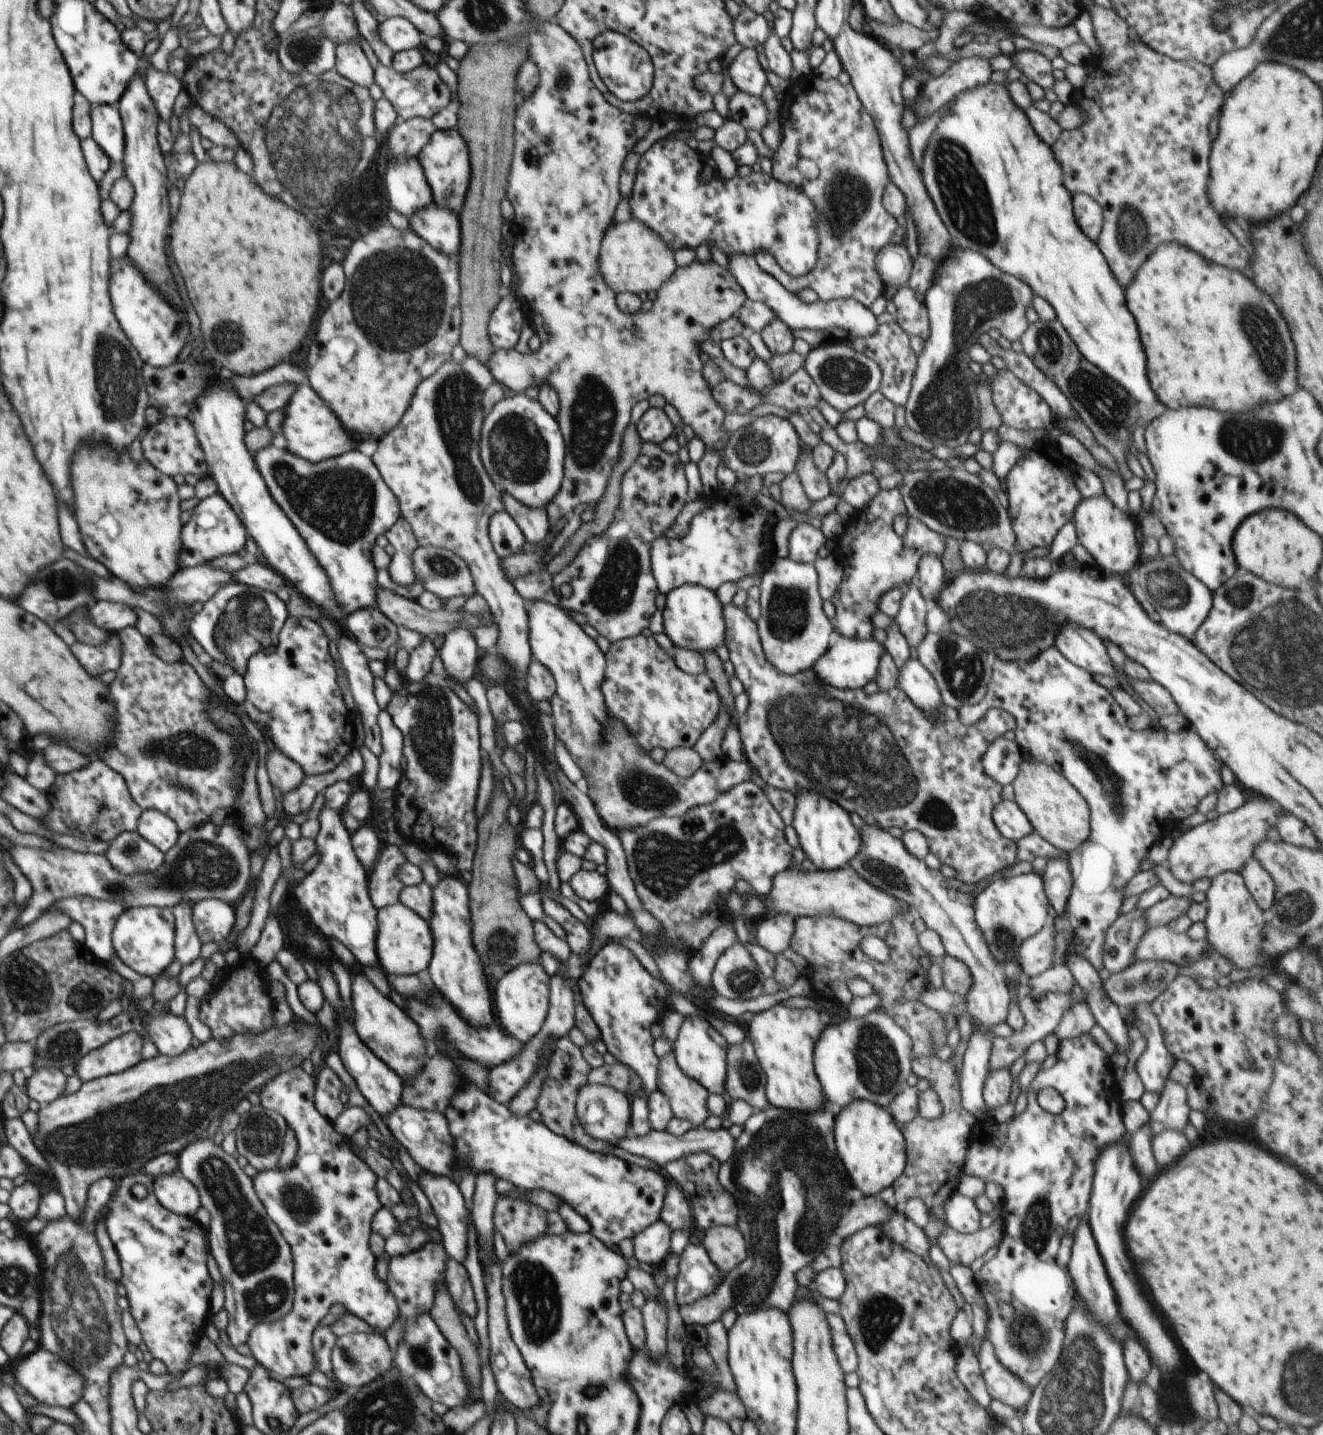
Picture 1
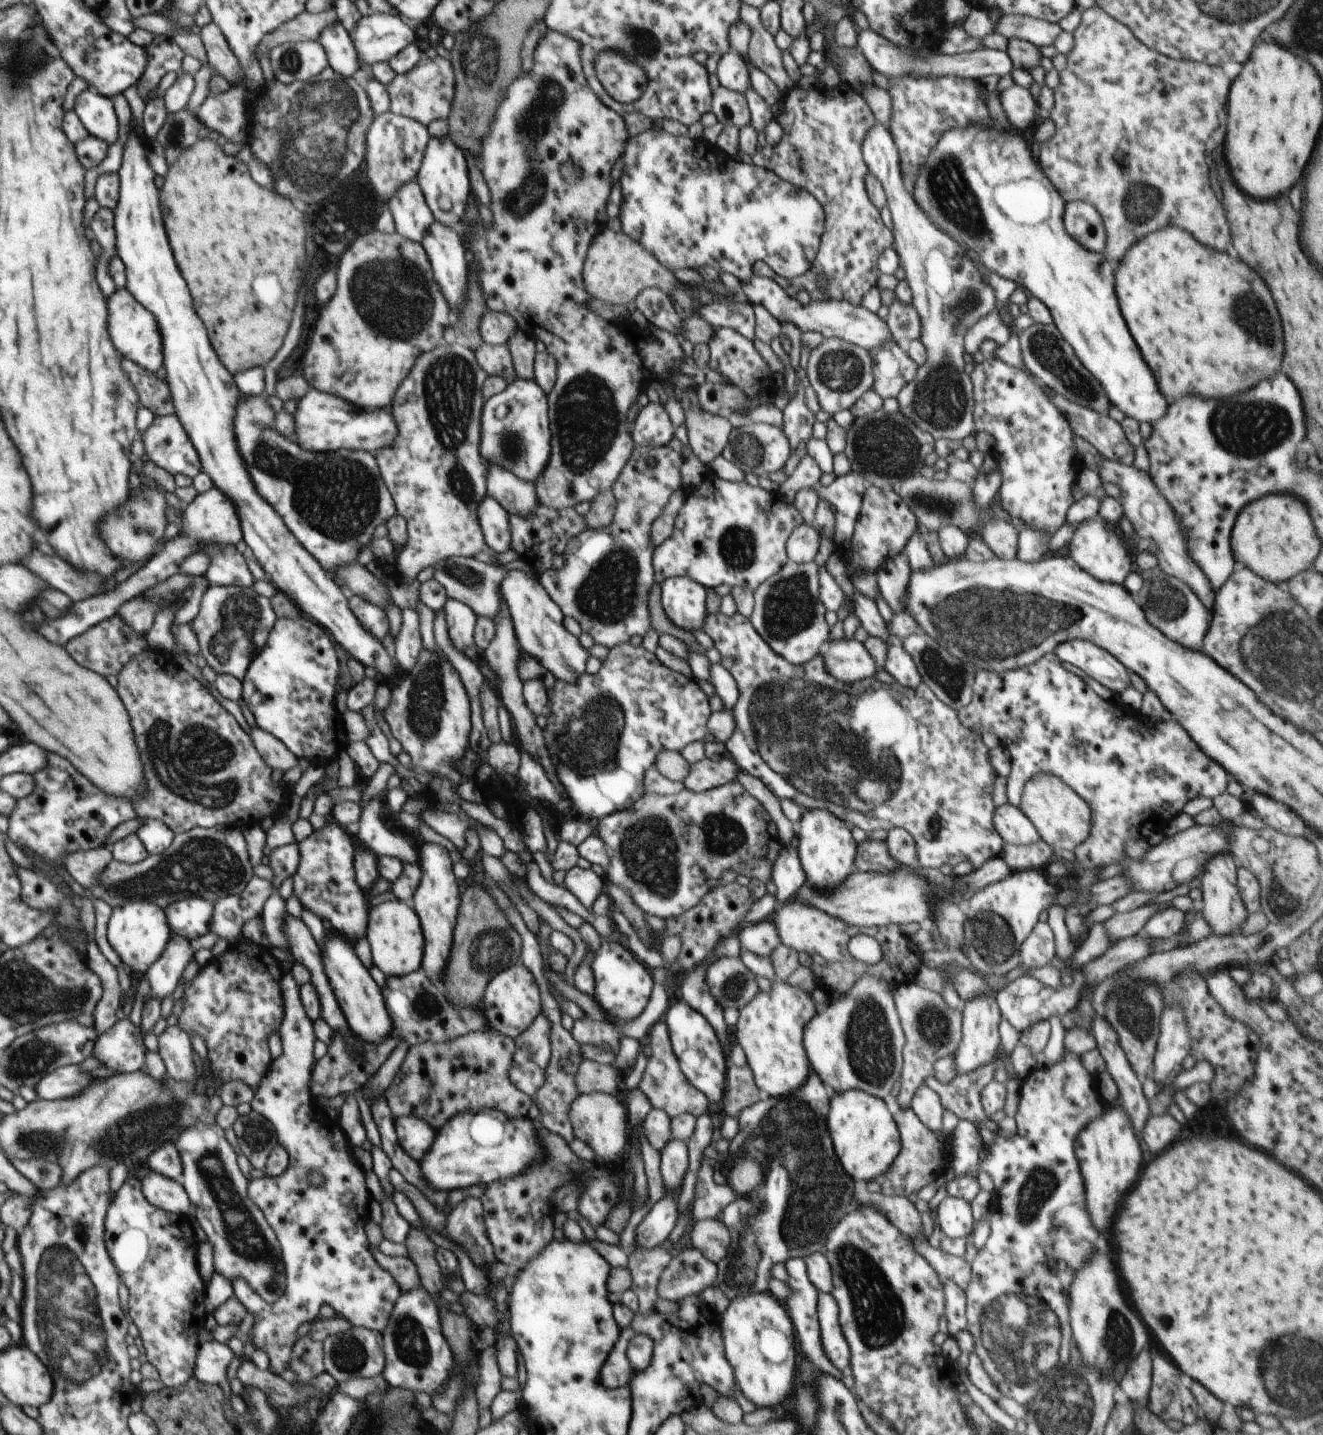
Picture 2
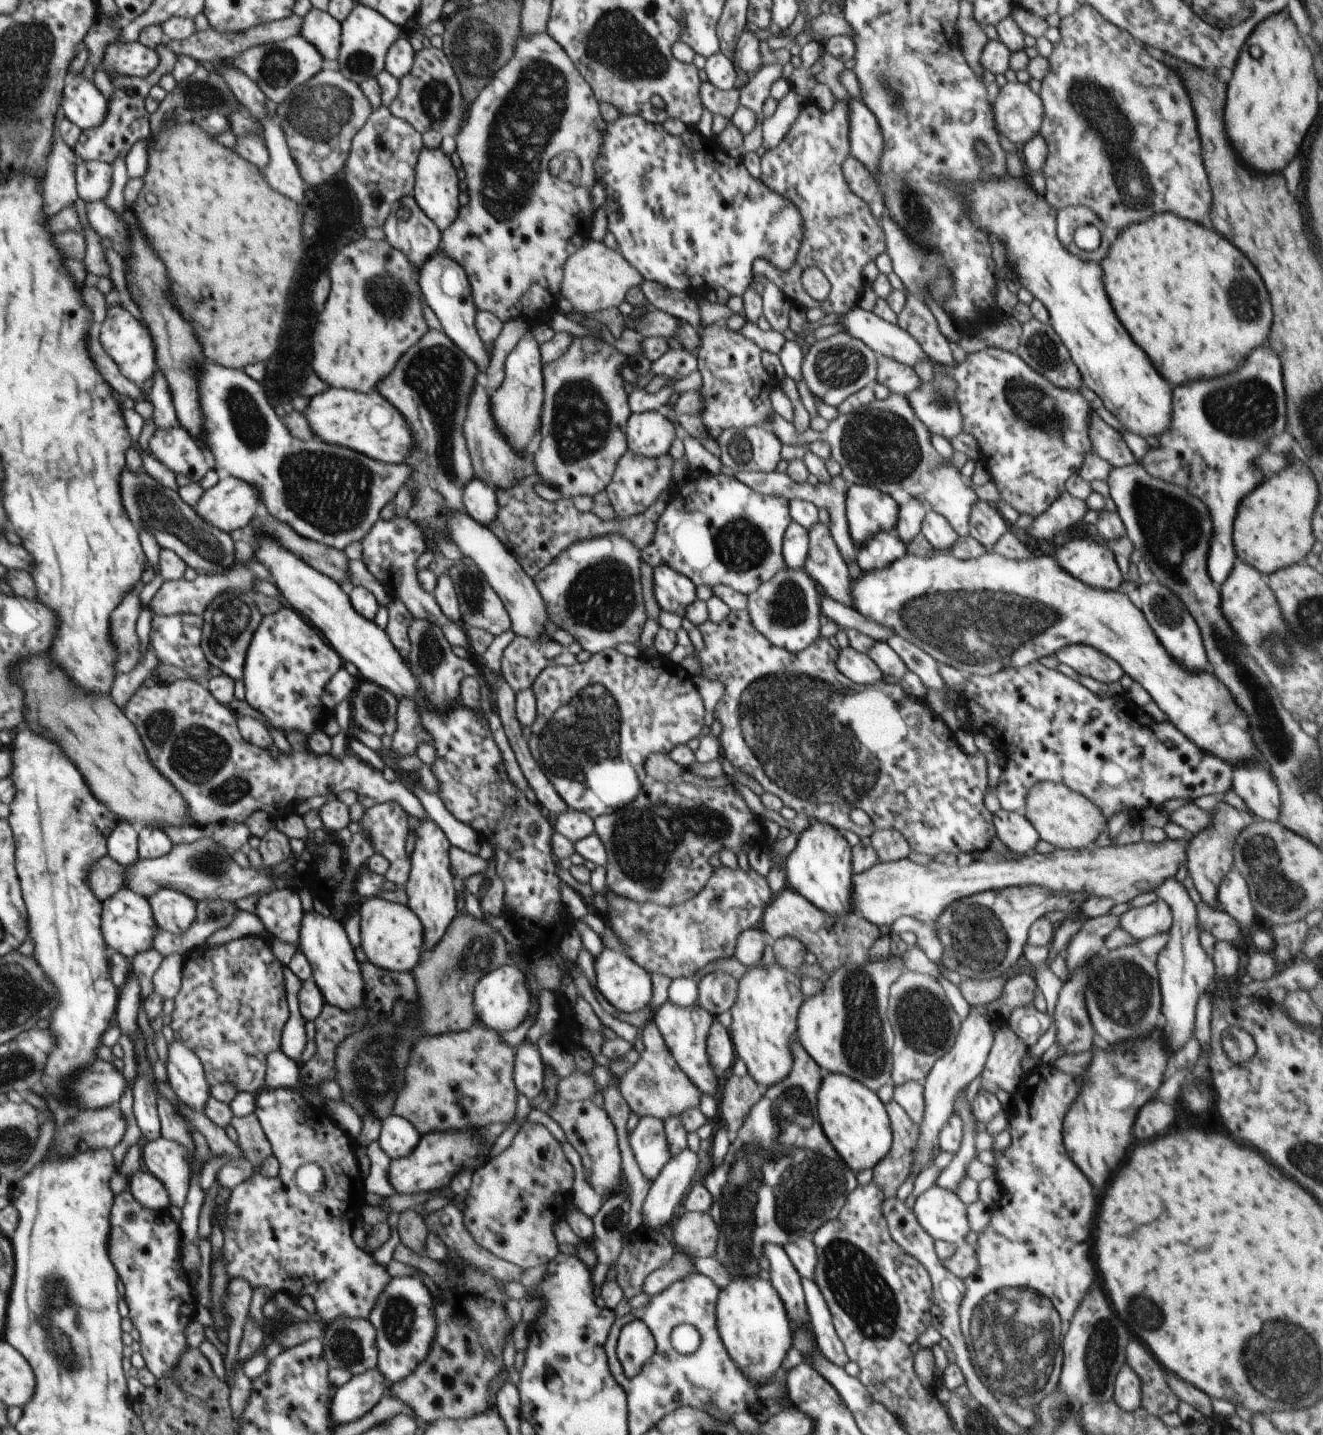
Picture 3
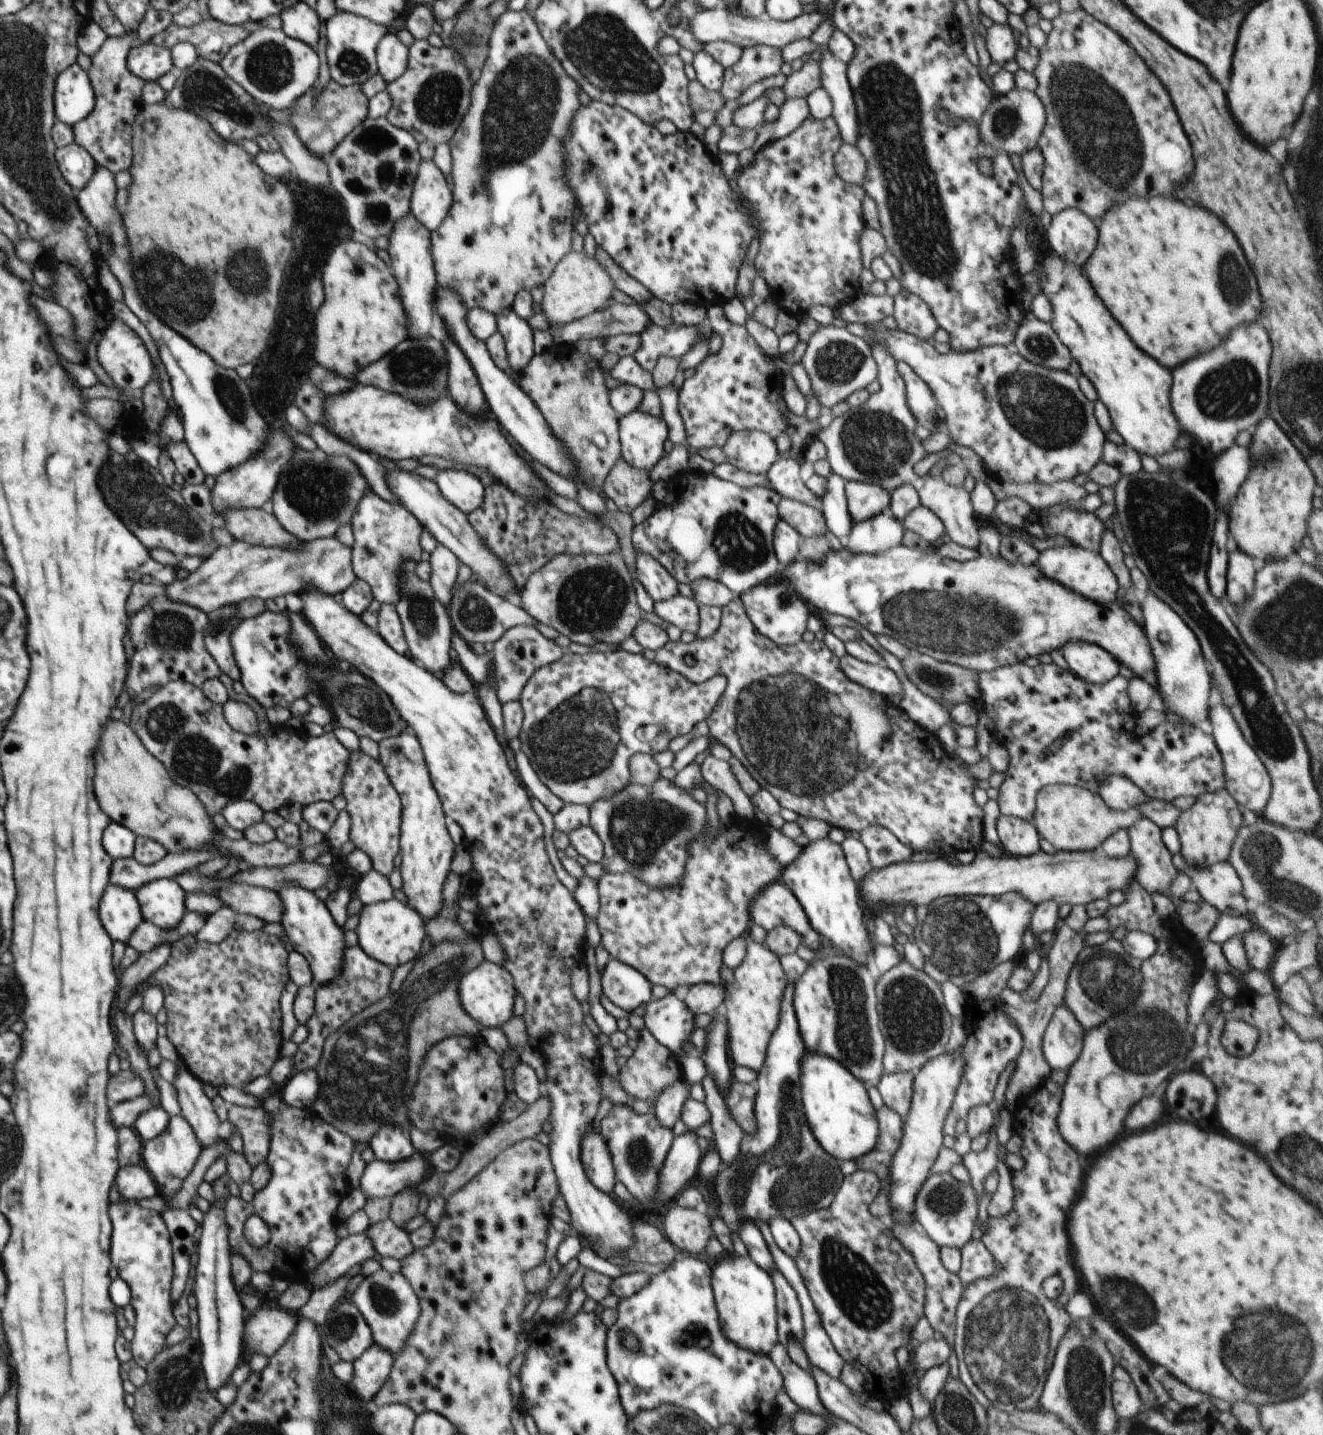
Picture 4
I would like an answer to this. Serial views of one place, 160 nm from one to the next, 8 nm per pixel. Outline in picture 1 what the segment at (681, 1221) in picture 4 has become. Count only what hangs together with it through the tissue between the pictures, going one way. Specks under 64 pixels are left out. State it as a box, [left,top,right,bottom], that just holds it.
[703,1226,747,1274]

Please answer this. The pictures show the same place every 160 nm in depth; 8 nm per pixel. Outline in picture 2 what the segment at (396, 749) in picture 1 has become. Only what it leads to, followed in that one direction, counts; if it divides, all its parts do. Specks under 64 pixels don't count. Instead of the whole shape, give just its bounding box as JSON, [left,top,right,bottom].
[353,791,419,864]

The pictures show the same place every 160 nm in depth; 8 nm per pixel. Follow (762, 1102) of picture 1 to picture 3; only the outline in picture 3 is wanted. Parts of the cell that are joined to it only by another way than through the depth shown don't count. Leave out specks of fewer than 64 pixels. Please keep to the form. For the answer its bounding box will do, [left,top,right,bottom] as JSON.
[718,1074,762,1140]

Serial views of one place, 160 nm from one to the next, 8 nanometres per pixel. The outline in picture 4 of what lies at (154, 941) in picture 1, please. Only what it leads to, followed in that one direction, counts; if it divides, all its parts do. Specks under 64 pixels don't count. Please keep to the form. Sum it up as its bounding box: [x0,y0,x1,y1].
[100,884,144,945]

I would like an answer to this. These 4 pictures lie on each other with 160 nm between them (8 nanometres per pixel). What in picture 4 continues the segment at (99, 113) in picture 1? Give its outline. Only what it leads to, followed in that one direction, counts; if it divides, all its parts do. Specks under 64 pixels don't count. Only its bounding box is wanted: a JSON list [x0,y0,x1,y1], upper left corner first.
[55,63,94,127]

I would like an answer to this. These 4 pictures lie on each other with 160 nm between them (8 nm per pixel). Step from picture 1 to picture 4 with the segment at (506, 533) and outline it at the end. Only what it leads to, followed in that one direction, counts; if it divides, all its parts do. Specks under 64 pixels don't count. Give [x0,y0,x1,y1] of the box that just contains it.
[434,468,484,514]

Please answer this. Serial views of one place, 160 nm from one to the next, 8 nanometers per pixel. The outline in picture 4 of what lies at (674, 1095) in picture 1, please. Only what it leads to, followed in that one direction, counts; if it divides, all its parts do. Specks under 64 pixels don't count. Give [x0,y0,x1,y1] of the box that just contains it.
[619,1028,684,1103]

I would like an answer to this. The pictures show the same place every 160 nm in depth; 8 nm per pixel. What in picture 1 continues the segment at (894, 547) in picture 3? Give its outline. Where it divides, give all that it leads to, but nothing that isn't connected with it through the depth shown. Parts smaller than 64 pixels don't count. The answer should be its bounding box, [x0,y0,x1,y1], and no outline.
[894,582,928,648]

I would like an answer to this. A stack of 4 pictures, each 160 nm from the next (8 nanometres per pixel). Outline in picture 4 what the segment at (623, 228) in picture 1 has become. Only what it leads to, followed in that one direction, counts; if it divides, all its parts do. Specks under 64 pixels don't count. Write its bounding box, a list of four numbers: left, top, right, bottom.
[537,251,616,330]

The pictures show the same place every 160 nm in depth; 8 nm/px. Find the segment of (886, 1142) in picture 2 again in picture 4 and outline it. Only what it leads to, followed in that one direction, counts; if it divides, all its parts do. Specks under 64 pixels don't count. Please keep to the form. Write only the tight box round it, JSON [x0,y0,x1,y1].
[800,1051,878,1162]

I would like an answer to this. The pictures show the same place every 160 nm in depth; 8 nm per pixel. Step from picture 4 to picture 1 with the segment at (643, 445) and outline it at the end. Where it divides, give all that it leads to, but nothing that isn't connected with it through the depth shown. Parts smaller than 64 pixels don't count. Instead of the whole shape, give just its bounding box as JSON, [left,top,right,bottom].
[636,407,675,445]

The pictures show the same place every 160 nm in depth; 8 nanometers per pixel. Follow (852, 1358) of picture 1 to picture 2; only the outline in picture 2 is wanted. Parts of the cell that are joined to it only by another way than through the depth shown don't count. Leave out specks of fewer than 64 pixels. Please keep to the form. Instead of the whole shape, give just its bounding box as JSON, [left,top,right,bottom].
[817,1293,851,1372]

